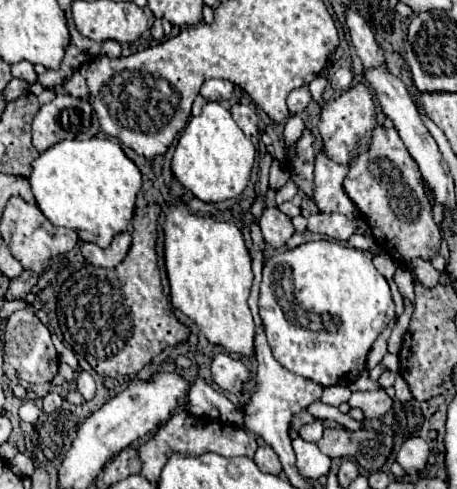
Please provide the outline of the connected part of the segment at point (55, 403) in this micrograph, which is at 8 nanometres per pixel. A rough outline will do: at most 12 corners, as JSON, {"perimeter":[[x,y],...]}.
{"perimeter":[[48,391],[44,397],[46,413],[54,413],[62,405],[62,397],[56,391]]}

